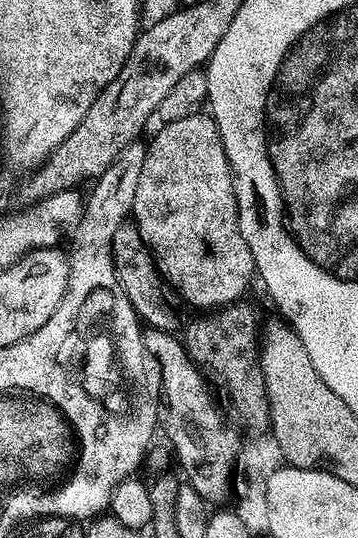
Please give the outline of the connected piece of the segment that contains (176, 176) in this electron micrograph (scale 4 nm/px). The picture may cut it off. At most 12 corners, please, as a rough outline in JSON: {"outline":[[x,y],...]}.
{"outline":[[212,115],[161,124],[131,213],[197,310],[255,280]]}

